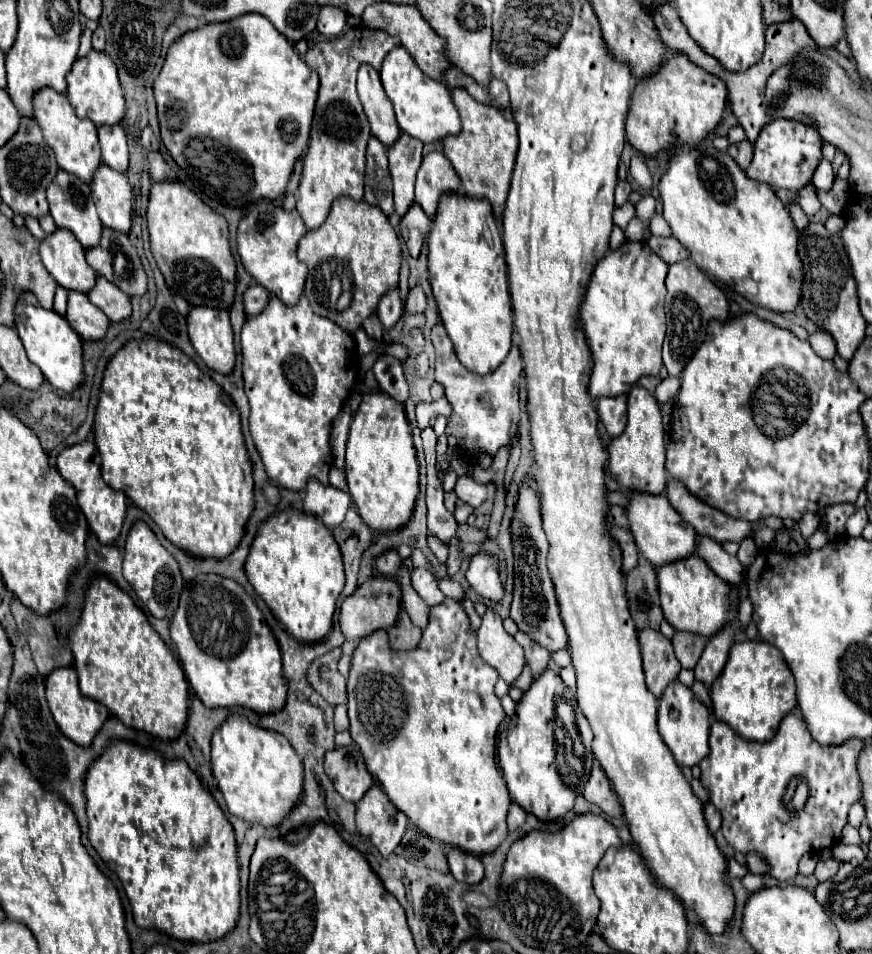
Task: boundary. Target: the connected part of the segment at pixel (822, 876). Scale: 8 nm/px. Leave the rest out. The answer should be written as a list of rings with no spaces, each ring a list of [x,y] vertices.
[[[831,858],[831,860],[825,860],[825,862],[819,862],[817,868],[815,868],[815,878],[819,882],[825,882],[829,878],[833,878],[837,874],[837,860]]]

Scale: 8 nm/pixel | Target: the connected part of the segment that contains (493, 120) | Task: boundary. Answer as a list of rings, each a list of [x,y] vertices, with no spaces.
[[[455,88],[451,92],[451,98],[459,112],[463,130],[455,136],[443,138],[443,154],[449,158],[457,176],[461,178],[463,194],[469,198],[485,196],[491,202],[495,216],[501,216],[509,194],[513,162],[517,156],[517,124],[505,118],[495,106],[479,104],[463,88]]]

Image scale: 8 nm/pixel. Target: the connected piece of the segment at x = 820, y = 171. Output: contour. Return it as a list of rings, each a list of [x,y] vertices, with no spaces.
[[[821,160],[815,174],[813,174],[813,184],[819,188],[819,190],[829,190],[831,188],[831,182],[833,182],[833,170],[831,170],[831,162],[829,160]]]

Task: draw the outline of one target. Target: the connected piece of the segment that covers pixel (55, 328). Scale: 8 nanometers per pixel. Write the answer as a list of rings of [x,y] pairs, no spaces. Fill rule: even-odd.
[[[21,292],[15,304],[15,330],[27,350],[27,356],[33,364],[39,366],[43,376],[59,390],[73,392],[75,386],[83,380],[81,364],[81,336],[67,324],[67,320],[55,310],[43,310],[33,294]],[[23,318],[23,326],[19,326]]]

